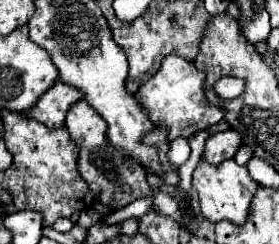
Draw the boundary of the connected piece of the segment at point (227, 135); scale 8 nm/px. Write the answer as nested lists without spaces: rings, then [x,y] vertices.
[[[229,129],[223,133],[215,133],[209,139],[203,155],[209,163],[221,163],[223,159],[231,159],[239,147],[241,147],[241,135],[233,129]]]

